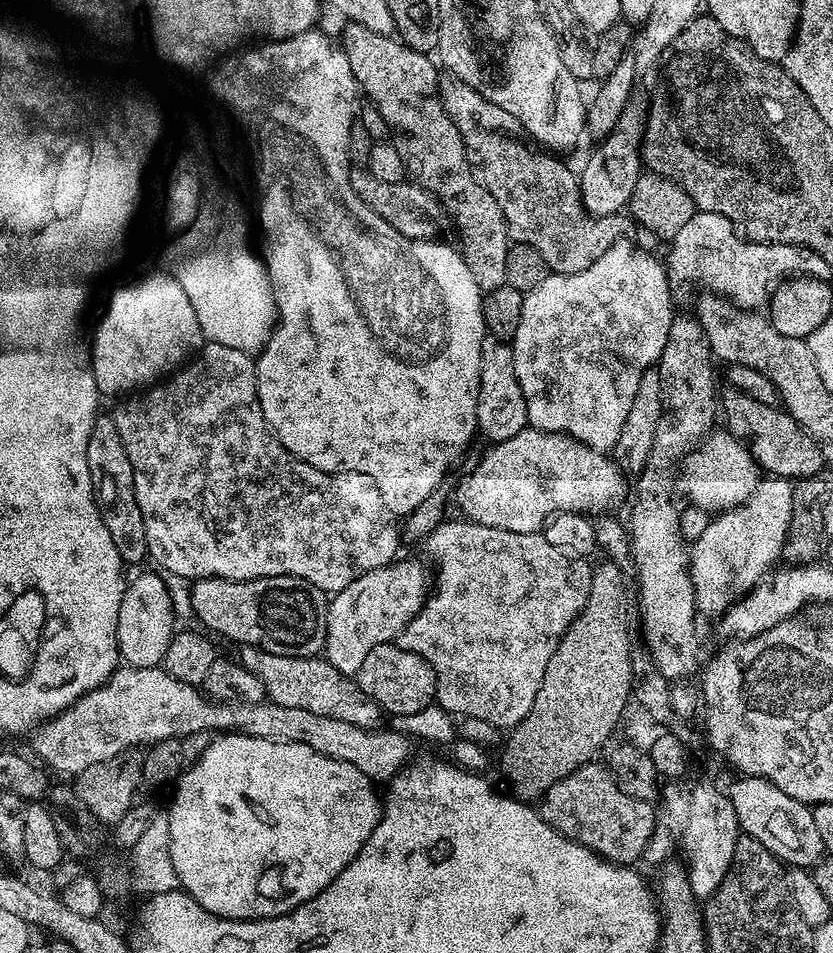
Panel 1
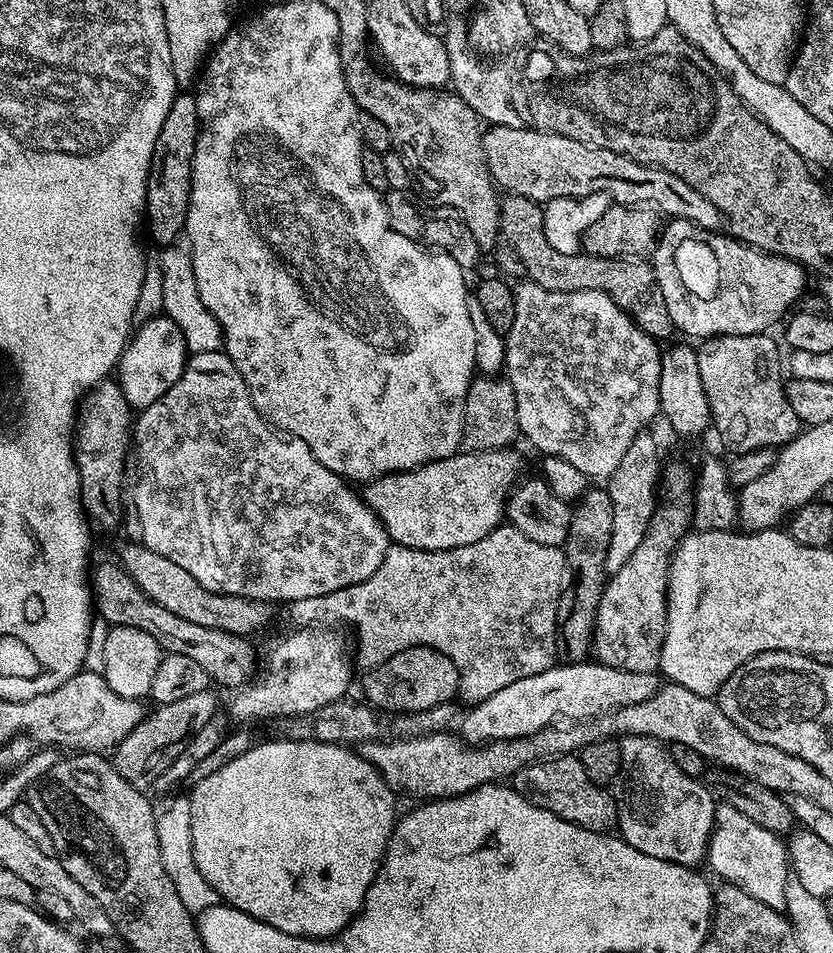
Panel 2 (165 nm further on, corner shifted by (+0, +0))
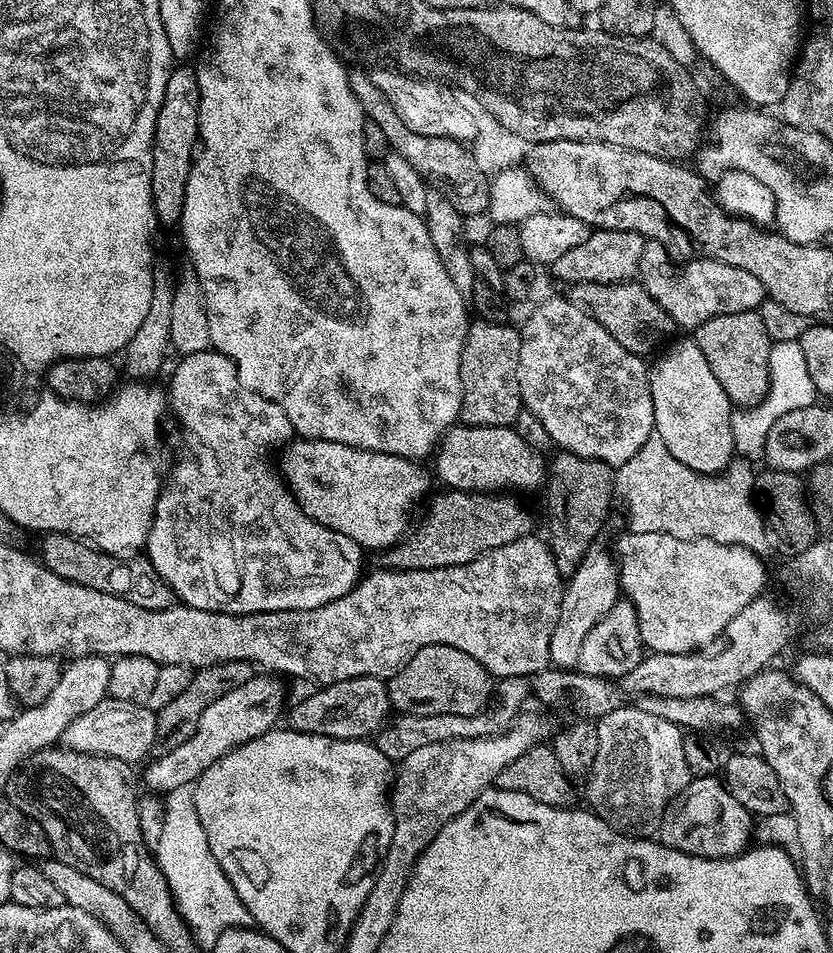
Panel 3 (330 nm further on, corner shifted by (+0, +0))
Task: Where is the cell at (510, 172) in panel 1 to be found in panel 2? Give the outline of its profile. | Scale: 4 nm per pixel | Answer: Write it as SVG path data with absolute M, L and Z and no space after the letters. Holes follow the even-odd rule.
M513 194L505 195L500 205L500 230L503 239L512 244L514 250L518 250L527 279L531 283L555 292L605 292L653 340L664 342L668 335L673 335L672 319L666 310L666 298L662 298L662 290L658 286L656 271L651 263L640 258L589 256L580 252L558 254L558 250L554 250L554 246L546 242L543 207L535 200Z

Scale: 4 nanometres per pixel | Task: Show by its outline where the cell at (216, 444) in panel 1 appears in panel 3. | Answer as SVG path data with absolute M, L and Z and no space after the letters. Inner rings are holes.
M205 350L198 353L190 353L179 357L180 365L172 372L172 381L166 384L166 395L168 397L168 406L171 415L176 415L176 420L180 423L180 457L172 464L172 469L167 469L166 479L163 481L160 489L160 497L156 500L156 509L152 515L152 525L150 526L150 534L146 545L146 558L154 566L156 573L172 587L172 595L179 603L187 604L189 608L197 608L198 610L210 610L211 612L225 612L226 614L234 614L235 616L245 616L246 614L258 614L259 612L277 612L278 610L310 610L318 606L326 606L326 602L334 602L334 598L342 598L342 594L346 594L361 579L362 571L360 567L364 564L365 553L362 551L358 542L354 542L354 538L346 538L346 534L338 534L334 530L330 530L326 526L322 526L318 522L314 522L314 518L310 518L303 510L300 504L292 496L292 492L288 489L284 482L283 476L268 461L268 452L275 453L277 450L283 449L284 445L293 439L294 433L290 418L286 418L286 410L282 410L282 406L278 406L274 402L270 402L270 398L262 398L262 394L258 394L254 390L250 390L250 386L246 386L246 382L242 382L242 378L238 378L238 370L234 366L234 362L230 358L226 358L226 354L215 350Z

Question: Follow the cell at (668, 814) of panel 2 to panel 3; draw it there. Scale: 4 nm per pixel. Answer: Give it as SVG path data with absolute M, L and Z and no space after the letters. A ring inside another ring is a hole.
M625 706L599 717L596 729L598 754L594 758L594 766L590 766L583 781L584 792L588 795L587 807L615 832L625 832L628 836L641 838L651 837L659 829L668 803L675 796L681 795L694 778L686 766L686 757L682 751L685 733L674 722L666 722L666 718L646 714L646 710L635 706Z

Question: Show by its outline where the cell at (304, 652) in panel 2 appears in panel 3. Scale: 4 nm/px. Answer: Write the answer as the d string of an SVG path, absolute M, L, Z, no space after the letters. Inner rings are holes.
M253 674L250 682L242 682L242 686L230 690L230 694L222 694L222 698L210 702L210 706L202 710L202 718L198 718L198 730L194 730L182 746L174 746L174 750L164 752L142 772L143 787L145 784L149 793L166 794L170 790L178 790L178 786L195 784L203 772L218 762L218 758L264 732L273 731L277 727L276 719L279 716L281 719L286 708L284 688L276 680L279 679L272 674Z

